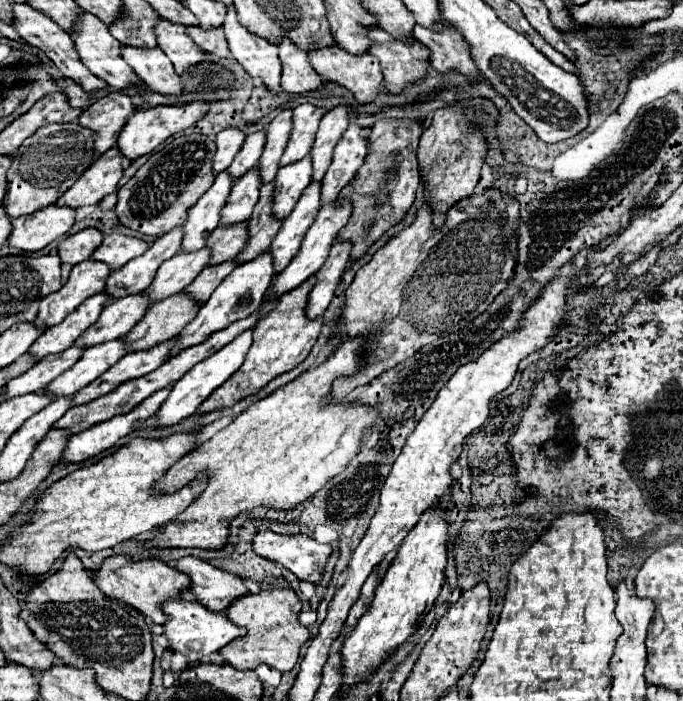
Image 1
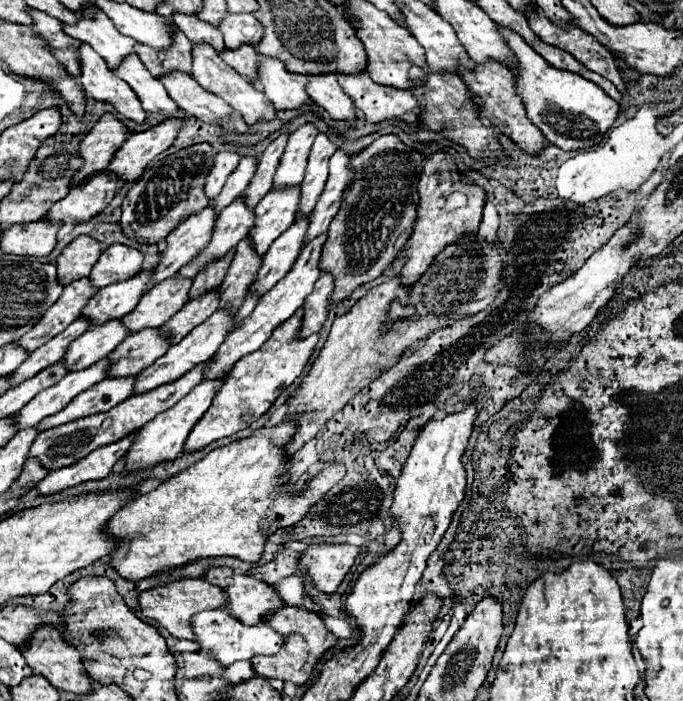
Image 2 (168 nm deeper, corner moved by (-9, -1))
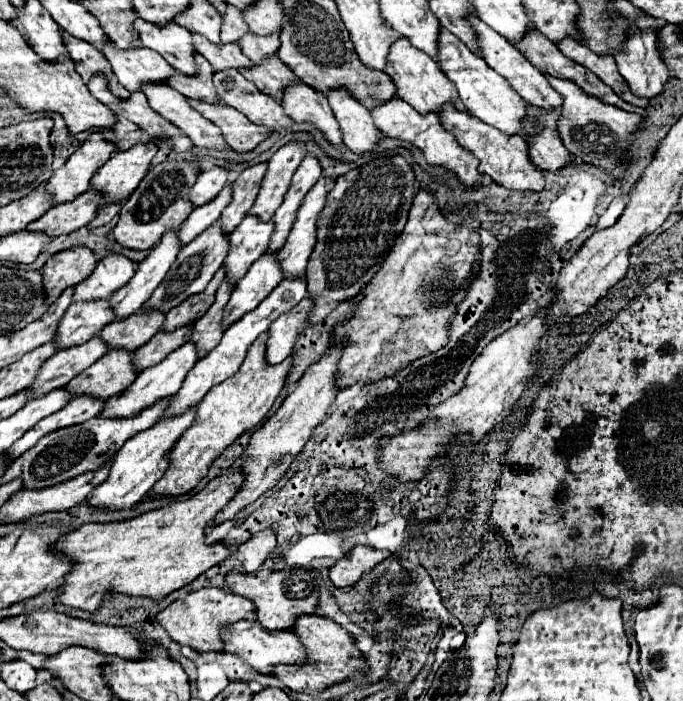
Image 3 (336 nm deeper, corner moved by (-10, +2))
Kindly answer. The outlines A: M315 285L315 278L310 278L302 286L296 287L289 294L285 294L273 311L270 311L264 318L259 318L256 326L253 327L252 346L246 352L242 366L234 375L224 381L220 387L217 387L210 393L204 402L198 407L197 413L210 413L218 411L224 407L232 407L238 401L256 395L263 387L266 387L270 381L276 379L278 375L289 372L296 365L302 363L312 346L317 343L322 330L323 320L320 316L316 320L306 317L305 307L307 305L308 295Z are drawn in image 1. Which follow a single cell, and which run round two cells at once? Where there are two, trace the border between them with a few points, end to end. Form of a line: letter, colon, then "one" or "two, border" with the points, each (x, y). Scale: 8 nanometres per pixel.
A: one

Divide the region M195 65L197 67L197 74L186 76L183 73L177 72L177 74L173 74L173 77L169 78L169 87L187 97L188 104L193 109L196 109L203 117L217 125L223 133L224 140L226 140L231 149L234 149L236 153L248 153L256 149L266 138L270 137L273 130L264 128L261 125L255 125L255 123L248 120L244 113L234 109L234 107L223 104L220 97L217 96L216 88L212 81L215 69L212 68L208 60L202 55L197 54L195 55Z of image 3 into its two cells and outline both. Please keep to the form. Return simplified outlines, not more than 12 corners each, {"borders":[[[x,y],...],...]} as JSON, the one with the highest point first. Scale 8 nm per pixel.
{"borders":[[[195,55],[197,74],[177,72],[169,87],[187,99],[223,104],[212,81],[215,69]],[[187,99],[220,128],[236,153],[248,153],[273,130],[226,104]]]}

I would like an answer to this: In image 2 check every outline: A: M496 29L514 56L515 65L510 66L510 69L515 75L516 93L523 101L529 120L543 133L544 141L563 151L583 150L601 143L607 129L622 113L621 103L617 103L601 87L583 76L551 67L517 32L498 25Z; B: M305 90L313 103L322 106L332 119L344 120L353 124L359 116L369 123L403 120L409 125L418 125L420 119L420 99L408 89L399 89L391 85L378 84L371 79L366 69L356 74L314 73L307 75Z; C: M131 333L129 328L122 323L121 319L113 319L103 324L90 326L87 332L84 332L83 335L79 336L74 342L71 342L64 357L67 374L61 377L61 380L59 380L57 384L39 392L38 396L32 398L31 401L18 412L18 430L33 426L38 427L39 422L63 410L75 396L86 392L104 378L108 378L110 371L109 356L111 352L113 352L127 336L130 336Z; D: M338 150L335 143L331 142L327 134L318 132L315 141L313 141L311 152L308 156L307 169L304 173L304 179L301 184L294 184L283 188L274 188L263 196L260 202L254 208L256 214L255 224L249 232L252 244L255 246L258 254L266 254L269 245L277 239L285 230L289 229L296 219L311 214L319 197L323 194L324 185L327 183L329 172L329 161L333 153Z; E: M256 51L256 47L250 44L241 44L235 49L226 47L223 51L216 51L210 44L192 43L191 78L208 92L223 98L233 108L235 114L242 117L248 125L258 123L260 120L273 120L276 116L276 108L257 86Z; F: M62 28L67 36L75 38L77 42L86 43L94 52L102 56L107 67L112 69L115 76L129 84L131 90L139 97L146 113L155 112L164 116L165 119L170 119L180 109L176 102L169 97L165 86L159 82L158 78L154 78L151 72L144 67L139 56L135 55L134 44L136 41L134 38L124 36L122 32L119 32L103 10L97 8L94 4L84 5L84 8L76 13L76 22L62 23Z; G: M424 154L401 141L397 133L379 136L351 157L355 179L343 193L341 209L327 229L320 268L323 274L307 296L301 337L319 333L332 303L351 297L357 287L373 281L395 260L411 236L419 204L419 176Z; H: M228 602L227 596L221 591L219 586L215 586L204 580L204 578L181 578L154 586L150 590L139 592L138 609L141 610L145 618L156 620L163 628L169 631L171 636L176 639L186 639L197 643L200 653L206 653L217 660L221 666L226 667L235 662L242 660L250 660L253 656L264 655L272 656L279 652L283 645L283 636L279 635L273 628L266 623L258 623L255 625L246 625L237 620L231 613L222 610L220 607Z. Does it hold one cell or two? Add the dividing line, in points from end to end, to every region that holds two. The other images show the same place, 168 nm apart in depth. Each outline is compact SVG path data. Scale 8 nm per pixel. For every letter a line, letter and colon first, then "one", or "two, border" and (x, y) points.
A: one
B: two, border (334, 73), (342, 91), (352, 101), (359, 115)
C: two, border (108, 357), (102, 357), (93, 364), (81, 369), (67, 371)
D: two, border (300, 185), (300, 200), (295, 215), (296, 218)
E: two, border (218, 51), (218, 55), (228, 65), (256, 84)
F: two, border (134, 54), (128, 54), (112, 69)
G: two, border (323, 271), (328, 271), (334, 279), (333, 288), (329, 296), (331, 303)
H: two, border (219, 608), (215, 607), (197, 611), (190, 618), (189, 623), (194, 639)

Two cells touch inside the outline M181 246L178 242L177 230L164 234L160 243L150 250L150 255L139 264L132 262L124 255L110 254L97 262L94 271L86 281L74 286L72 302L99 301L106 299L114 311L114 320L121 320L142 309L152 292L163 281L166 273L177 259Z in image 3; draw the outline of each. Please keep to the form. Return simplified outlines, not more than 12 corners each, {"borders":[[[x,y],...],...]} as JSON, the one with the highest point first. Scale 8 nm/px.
{"borders":[[[177,230],[163,235],[132,279],[107,300],[114,320],[142,309],[177,259]],[[110,254],[86,281],[74,286],[72,302],[108,300],[138,264]]]}

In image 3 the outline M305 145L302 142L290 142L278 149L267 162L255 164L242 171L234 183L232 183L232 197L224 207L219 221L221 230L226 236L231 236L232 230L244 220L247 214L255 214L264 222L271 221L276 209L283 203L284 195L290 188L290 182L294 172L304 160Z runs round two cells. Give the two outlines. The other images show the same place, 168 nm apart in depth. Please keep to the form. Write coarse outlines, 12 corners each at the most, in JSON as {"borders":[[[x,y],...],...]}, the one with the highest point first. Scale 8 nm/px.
{"borders":[[[290,142],[267,161],[247,214],[271,221],[304,156]],[[267,162],[242,171],[219,221],[231,236],[260,190]]]}

